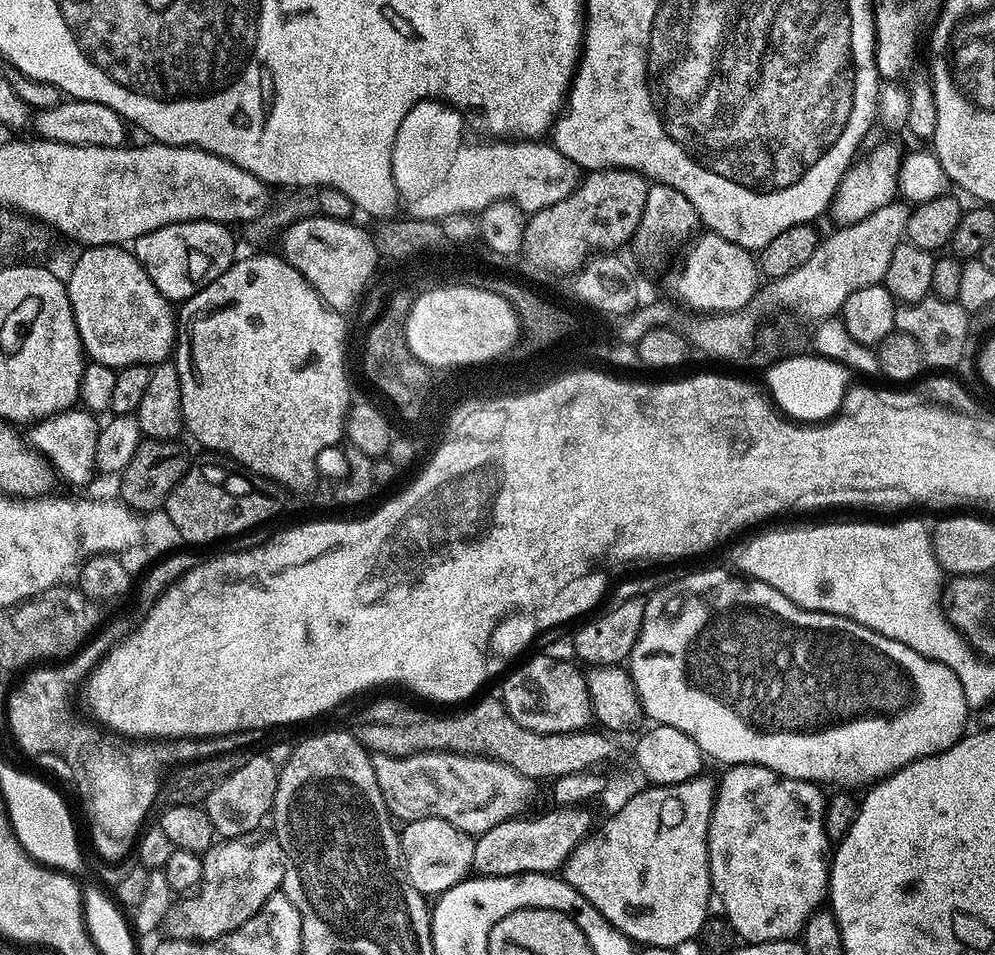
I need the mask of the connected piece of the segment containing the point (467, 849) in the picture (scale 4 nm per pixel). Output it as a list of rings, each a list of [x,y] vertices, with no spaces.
[[[418,818],[407,821],[399,829],[400,855],[404,857],[404,869],[414,886],[425,898],[435,898],[462,882],[472,872],[475,839],[469,832],[450,826],[442,818]]]

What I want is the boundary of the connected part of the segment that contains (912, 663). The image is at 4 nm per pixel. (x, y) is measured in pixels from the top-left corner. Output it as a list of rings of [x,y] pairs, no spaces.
[[[704,568],[701,572],[688,572],[681,580],[672,580],[669,584],[664,584],[651,597],[650,595],[644,602],[644,621],[640,627],[638,638],[634,642],[634,650],[632,655],[626,661],[628,673],[632,676],[632,681],[636,687],[636,694],[640,699],[640,706],[645,717],[649,716],[652,724],[665,724],[666,726],[674,726],[678,730],[682,730],[682,734],[690,734],[690,738],[694,738],[694,742],[698,742],[698,746],[704,751],[705,757],[721,760],[721,765],[731,766],[734,764],[757,764],[758,766],[766,766],[770,770],[774,770],[778,774],[782,774],[786,778],[794,778],[795,780],[810,780],[813,784],[827,786],[827,784],[836,784],[840,790],[857,790],[863,789],[865,786],[871,786],[881,780],[887,780],[893,772],[897,772],[900,768],[904,768],[907,764],[913,764],[921,756],[937,756],[940,752],[945,752],[950,746],[954,746],[965,735],[964,727],[968,724],[968,715],[970,709],[968,707],[968,699],[962,690],[962,684],[958,682],[958,678],[954,674],[954,670],[950,670],[946,666],[942,666],[942,662],[926,658],[922,654],[918,654],[918,650],[910,650],[910,646],[902,646],[902,642],[894,642],[894,638],[886,638],[882,634],[878,634],[874,630],[870,630],[866,626],[862,626],[858,622],[854,622],[850,618],[842,618],[838,614],[826,614],[825,612],[815,612],[814,610],[806,610],[802,606],[798,606],[794,602],[790,602],[790,598],[786,598],[786,594],[778,594],[778,590],[774,590],[774,586],[766,586],[766,582],[758,582],[757,580],[749,580],[743,575],[735,574],[731,576],[724,568]]]

